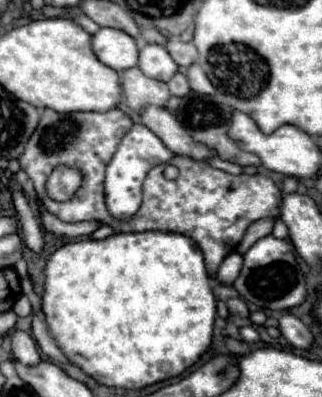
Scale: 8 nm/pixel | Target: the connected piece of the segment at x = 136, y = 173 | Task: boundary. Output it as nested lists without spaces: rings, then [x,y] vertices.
[[[135,124],[125,138],[121,140],[113,160],[107,166],[107,178],[105,178],[105,200],[107,200],[107,210],[117,218],[117,220],[129,220],[141,206],[141,184],[147,176],[147,172],[163,162],[169,162],[175,154],[155,136],[147,126]]]

